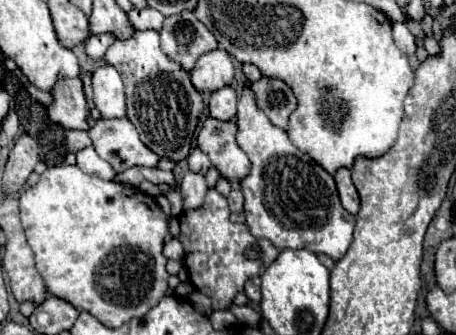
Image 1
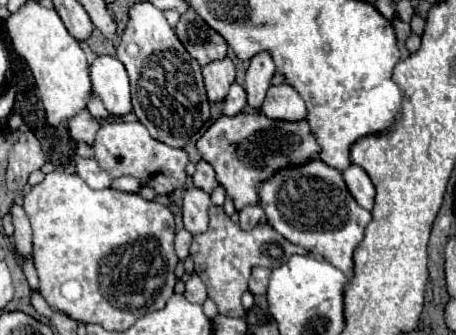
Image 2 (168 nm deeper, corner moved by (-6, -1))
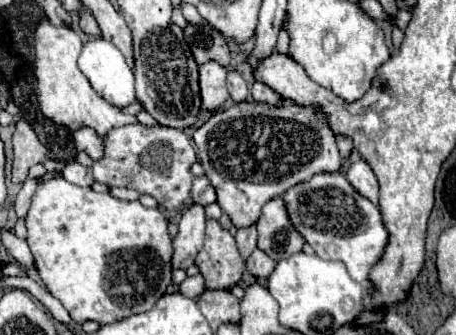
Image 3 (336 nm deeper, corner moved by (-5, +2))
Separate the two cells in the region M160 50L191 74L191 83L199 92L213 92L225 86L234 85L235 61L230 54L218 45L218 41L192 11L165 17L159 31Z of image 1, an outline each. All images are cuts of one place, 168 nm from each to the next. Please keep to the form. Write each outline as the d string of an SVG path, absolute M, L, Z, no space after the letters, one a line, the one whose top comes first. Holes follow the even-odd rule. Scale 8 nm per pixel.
M187 10L165 17L159 36L160 50L188 74L201 55L220 47L208 27Z
M221 47L201 55L191 72L191 83L199 92L213 92L234 82L234 58Z

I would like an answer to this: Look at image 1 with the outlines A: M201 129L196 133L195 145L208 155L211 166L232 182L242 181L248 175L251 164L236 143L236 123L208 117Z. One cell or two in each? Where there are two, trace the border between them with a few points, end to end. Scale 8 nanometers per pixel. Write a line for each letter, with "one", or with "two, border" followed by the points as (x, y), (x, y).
A: one

